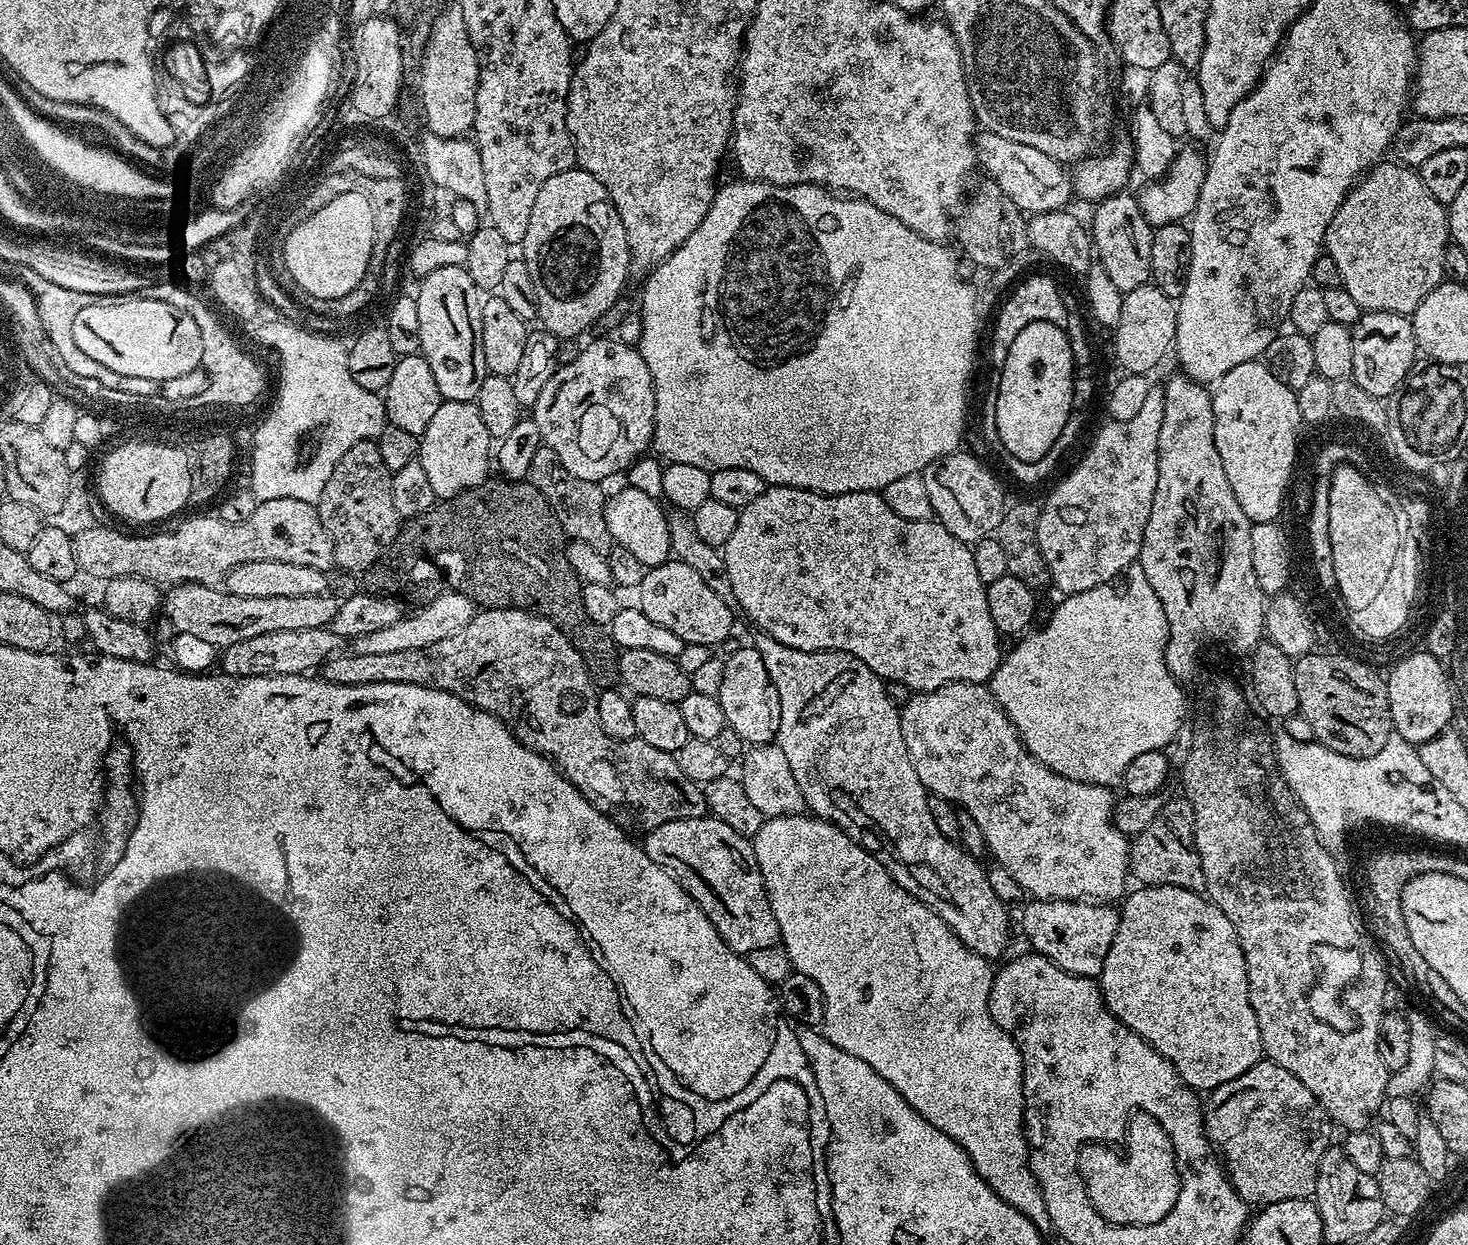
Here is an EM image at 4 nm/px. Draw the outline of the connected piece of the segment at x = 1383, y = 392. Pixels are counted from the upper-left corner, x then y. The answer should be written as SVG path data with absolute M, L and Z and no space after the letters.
M1364 312L1351 325L1351 330L1354 338L1354 370L1351 379L1367 394L1388 398L1392 391L1395 393L1408 379L1409 372L1413 371L1417 363L1418 349L1411 319L1393 312Z

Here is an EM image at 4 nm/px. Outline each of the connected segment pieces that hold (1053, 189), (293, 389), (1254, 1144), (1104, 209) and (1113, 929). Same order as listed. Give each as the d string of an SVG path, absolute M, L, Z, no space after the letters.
M977 131L976 157L982 168L985 168L987 179L993 180L1025 214L1038 212L1058 212L1069 207L1068 199L1073 199L1072 182L1065 165L1050 158L1050 154L1042 154L1042 150L1034 150L1034 146L1022 146L1022 142L1010 142L1010 138L1002 138L1002 134Z
M283 319L276 328L268 328L264 336L272 340L272 350L280 355L280 389L276 392L276 405L272 413L255 425L252 459L252 481L250 487L257 501L274 498L298 498L307 504L317 504L322 498L322 489L334 474L334 466L350 446L363 440L375 440L382 434L386 423L384 402L377 393L362 390L354 382L348 365L348 349L345 341L332 336L319 336L299 328L299 323L285 322Z
M1261 1058L1246 1074L1207 1093L1202 1111L1204 1130L1222 1157L1232 1188L1249 1205L1306 1200L1315 1193L1318 1162L1333 1143L1334 1122L1290 1070Z
M1131 191L1116 192L1099 201L1092 212L1090 235L1095 259L1106 270L1106 275L1122 293L1138 290L1138 286L1149 283L1152 278L1150 257L1152 251L1153 224L1144 217L1137 197Z
M1033 900L1027 901L1020 924L1029 940L1031 951L1047 956L1062 970L1075 976L1099 977L1106 954L1118 934L1119 911L1111 903L1090 900Z

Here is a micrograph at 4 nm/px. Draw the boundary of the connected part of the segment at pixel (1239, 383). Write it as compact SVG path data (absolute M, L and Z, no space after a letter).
M1260 360L1242 362L1242 366L1234 366L1234 370L1215 381L1212 392L1214 442L1222 458L1222 470L1226 470L1226 478L1230 478L1230 490L1234 490L1238 506L1246 510L1246 518L1253 524L1275 521L1284 504L1284 495L1288 492L1288 483L1296 468L1296 447L1300 444L1300 426L1302 427L1296 397L1297 393L1278 382L1267 364Z

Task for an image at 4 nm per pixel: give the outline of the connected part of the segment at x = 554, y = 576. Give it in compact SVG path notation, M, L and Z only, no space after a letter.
M489 478L483 484L462 490L462 494L454 494L445 500L437 499L436 505L430 510L426 510L422 514L413 516L401 527L400 533L394 538L394 542L387 550L380 555L378 562L374 562L374 566L369 568L366 573L366 579L369 580L371 587L377 593L386 596L399 597L403 588L408 588L412 584L412 580L416 584L420 584L423 580L428 580L431 576L441 576L445 580L447 587L453 592L461 592L466 594L466 598L470 598L472 603L481 609L486 608L517 608L523 612L533 612L536 616L546 618L550 622L554 622L554 626L558 626L558 630L562 630L562 634L566 634L566 638L570 638L570 642L578 650L578 654L582 654L584 664L588 668L588 675L591 676L593 684L597 689L611 689L618 680L618 649L608 628L598 626L594 622L590 622L589 616L586 614L586 606L582 606L582 581L579 576L574 574L574 570L570 566L570 562L566 558L566 537L564 527L560 524L556 512L550 506L550 502L543 496L534 485L527 482L513 482L503 478Z

